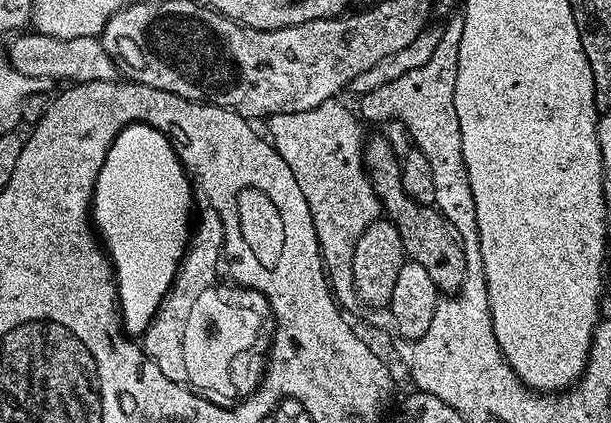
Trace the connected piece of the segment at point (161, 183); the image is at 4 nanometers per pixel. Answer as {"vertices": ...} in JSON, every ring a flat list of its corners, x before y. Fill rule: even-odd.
{"vertices":[[129,125,111,143,107,159,93,185,91,221,109,254,117,283,117,303,121,310,121,323,130,337,137,339,153,322,167,291,173,285,177,267,189,248,191,217,195,189,185,166,177,158,171,143,155,127,150,125]]}

